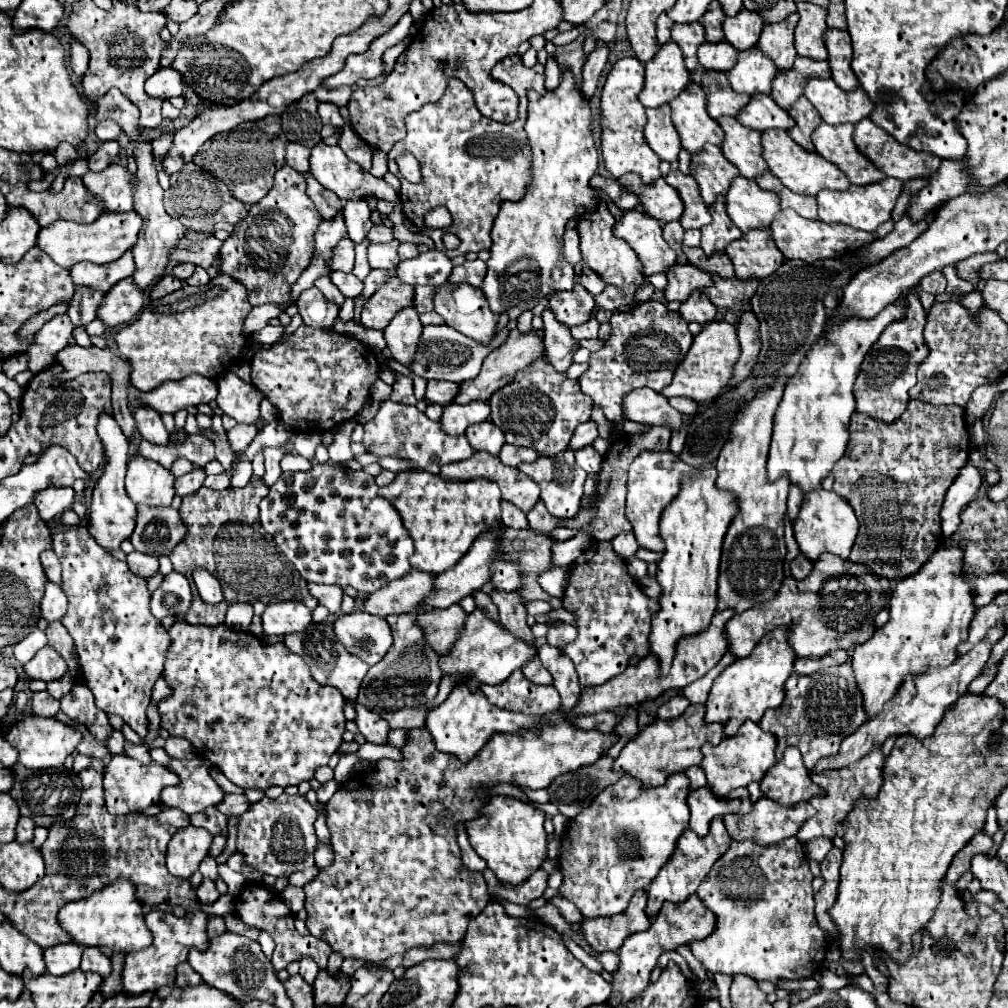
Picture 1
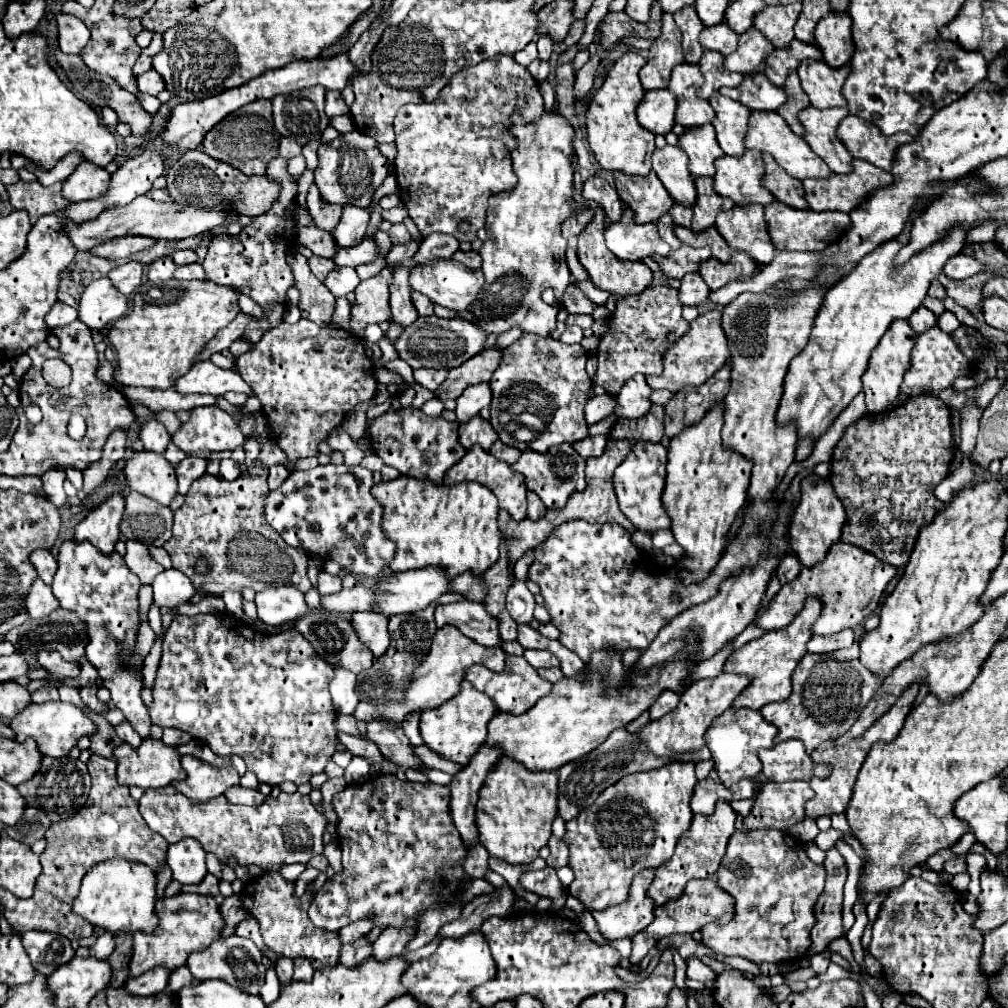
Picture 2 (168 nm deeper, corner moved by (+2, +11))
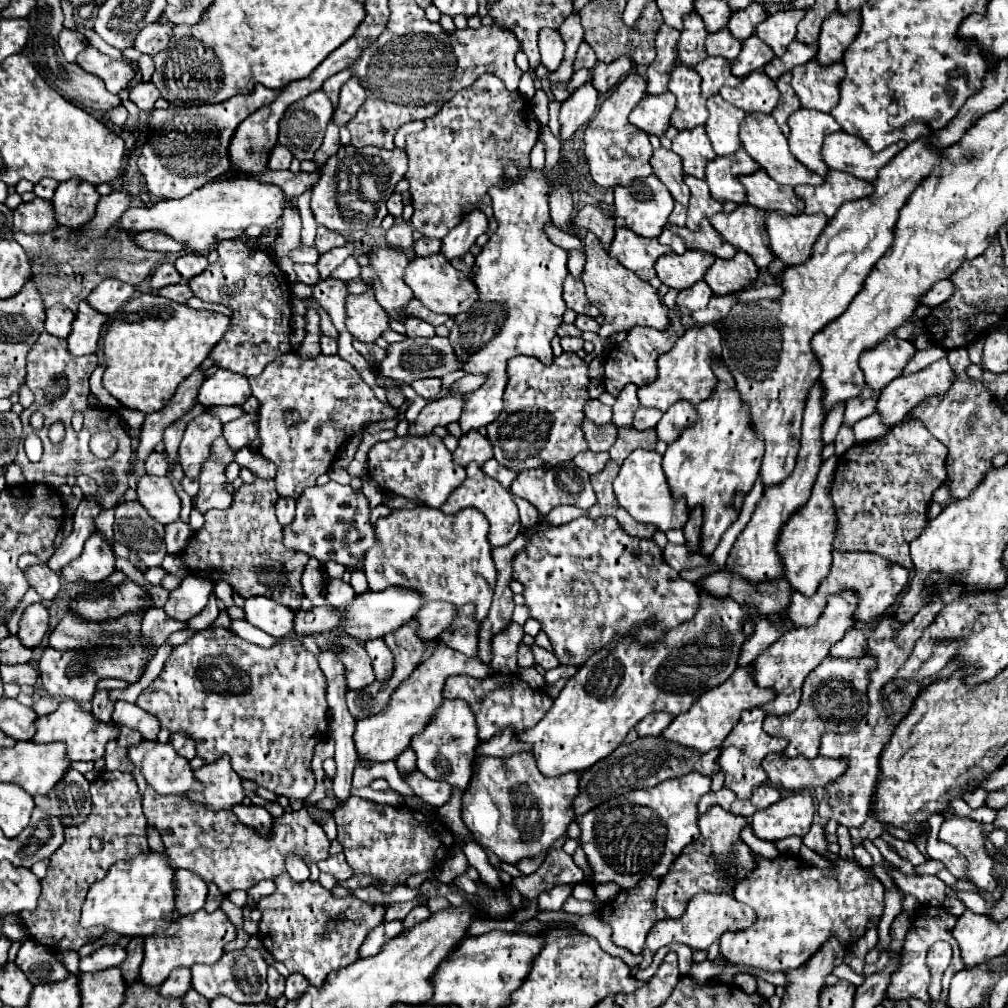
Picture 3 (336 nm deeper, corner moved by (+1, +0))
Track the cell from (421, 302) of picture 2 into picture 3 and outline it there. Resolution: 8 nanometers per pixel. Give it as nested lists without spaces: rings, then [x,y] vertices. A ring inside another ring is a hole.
[[[407,318],[405,322],[405,328],[407,328],[407,336],[409,338],[415,338],[415,336],[421,336],[421,338],[431,338],[435,336],[435,328],[419,318]]]

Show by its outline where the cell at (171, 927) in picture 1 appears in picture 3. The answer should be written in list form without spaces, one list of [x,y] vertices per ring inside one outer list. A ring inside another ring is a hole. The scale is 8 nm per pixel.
[[[199,910],[195,914],[181,916],[171,922],[167,930],[159,930],[159,934],[151,934],[145,938],[145,958],[141,964],[141,980],[147,986],[161,986],[169,972],[179,966],[193,966],[193,964],[215,964],[223,956],[223,948],[237,936],[237,928],[231,924],[223,910],[205,912]]]

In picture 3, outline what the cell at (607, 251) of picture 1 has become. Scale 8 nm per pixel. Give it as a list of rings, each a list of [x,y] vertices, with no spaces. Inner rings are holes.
[[[595,234],[585,236],[585,272],[583,272],[583,284],[587,288],[587,298],[593,306],[599,308],[603,316],[603,324],[598,335],[604,339],[617,332],[629,332],[633,326],[651,326],[657,330],[665,330],[671,326],[671,318],[667,314],[667,306],[661,304],[659,292],[649,282],[639,282],[633,272],[625,270],[615,262],[607,250],[601,246],[601,242],[595,238]]]

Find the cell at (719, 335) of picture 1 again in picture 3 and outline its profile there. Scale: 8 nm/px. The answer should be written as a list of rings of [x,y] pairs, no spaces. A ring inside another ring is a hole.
[[[705,324],[705,326],[695,326],[695,328],[687,330],[677,340],[677,344],[671,352],[659,356],[657,380],[639,388],[639,392],[637,392],[639,404],[645,408],[657,408],[657,410],[665,412],[671,404],[675,404],[679,400],[687,400],[695,406],[699,402],[707,400],[715,390],[715,376],[711,370],[711,362],[713,362],[711,358],[719,356],[719,350],[721,350],[721,334],[715,326]]]

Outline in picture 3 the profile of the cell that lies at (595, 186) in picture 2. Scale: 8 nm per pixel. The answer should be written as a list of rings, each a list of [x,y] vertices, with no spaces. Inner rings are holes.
[[[583,206],[575,218],[571,220],[571,224],[575,228],[583,228],[583,230],[589,230],[593,232],[599,242],[603,244],[603,248],[607,250],[613,236],[615,236],[615,220],[613,218],[607,218],[599,206]]]

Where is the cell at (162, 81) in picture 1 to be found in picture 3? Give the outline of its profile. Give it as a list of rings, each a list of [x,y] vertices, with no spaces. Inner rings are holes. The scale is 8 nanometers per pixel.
[[[141,82],[141,84],[137,84],[137,86],[131,88],[129,98],[131,98],[131,102],[133,102],[137,108],[149,112],[149,110],[153,110],[155,100],[159,98],[159,90],[155,88],[153,82]]]

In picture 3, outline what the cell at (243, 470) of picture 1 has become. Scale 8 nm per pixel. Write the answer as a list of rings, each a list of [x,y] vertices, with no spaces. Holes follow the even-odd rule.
[[[201,414],[187,424],[187,430],[185,430],[185,436],[183,436],[181,448],[179,448],[179,458],[181,458],[183,470],[189,478],[199,476],[201,464],[211,454],[213,438],[217,438],[221,432],[223,432],[221,420],[211,414]]]

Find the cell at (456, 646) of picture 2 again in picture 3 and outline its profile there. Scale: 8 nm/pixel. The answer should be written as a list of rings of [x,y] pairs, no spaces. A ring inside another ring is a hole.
[[[437,646],[433,654],[413,670],[411,678],[407,678],[407,682],[401,682],[401,686],[397,686],[393,700],[379,714],[357,722],[357,730],[353,734],[353,742],[357,748],[357,762],[365,760],[377,764],[395,760],[411,744],[413,734],[421,732],[427,726],[431,714],[441,706],[443,684],[451,674],[487,678],[491,674],[491,668],[487,664],[481,664],[477,658],[469,658],[465,654],[459,654],[457,650],[451,650],[449,646]]]

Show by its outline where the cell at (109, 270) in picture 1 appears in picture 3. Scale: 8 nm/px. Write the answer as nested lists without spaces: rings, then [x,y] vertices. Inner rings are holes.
[[[141,232],[133,240],[137,246],[145,250],[153,250],[153,252],[183,252],[185,250],[185,246],[179,246],[179,242],[175,242],[173,238],[167,238],[167,234]]]

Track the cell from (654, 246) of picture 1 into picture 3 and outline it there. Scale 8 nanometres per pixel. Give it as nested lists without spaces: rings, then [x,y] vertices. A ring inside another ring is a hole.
[[[617,228],[609,248],[609,256],[615,258],[627,270],[635,272],[641,280],[649,282],[655,276],[655,260],[669,250],[669,246],[659,244],[659,240],[655,238],[649,240],[631,232],[629,228]]]

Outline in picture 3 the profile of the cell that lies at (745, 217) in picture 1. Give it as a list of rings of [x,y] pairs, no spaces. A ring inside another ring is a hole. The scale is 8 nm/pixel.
[[[743,148],[735,150],[731,158],[715,156],[707,162],[705,182],[709,184],[709,192],[715,200],[733,200],[737,204],[745,202],[745,188],[739,182],[739,174],[751,174],[759,170],[759,164],[751,160]]]

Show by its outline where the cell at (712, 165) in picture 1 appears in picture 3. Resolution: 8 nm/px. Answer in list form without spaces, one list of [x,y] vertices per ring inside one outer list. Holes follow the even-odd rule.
[[[695,126],[693,130],[683,130],[673,138],[673,152],[677,152],[683,160],[683,172],[695,178],[705,178],[705,164],[715,158],[711,150],[711,142],[705,134],[703,126]]]

